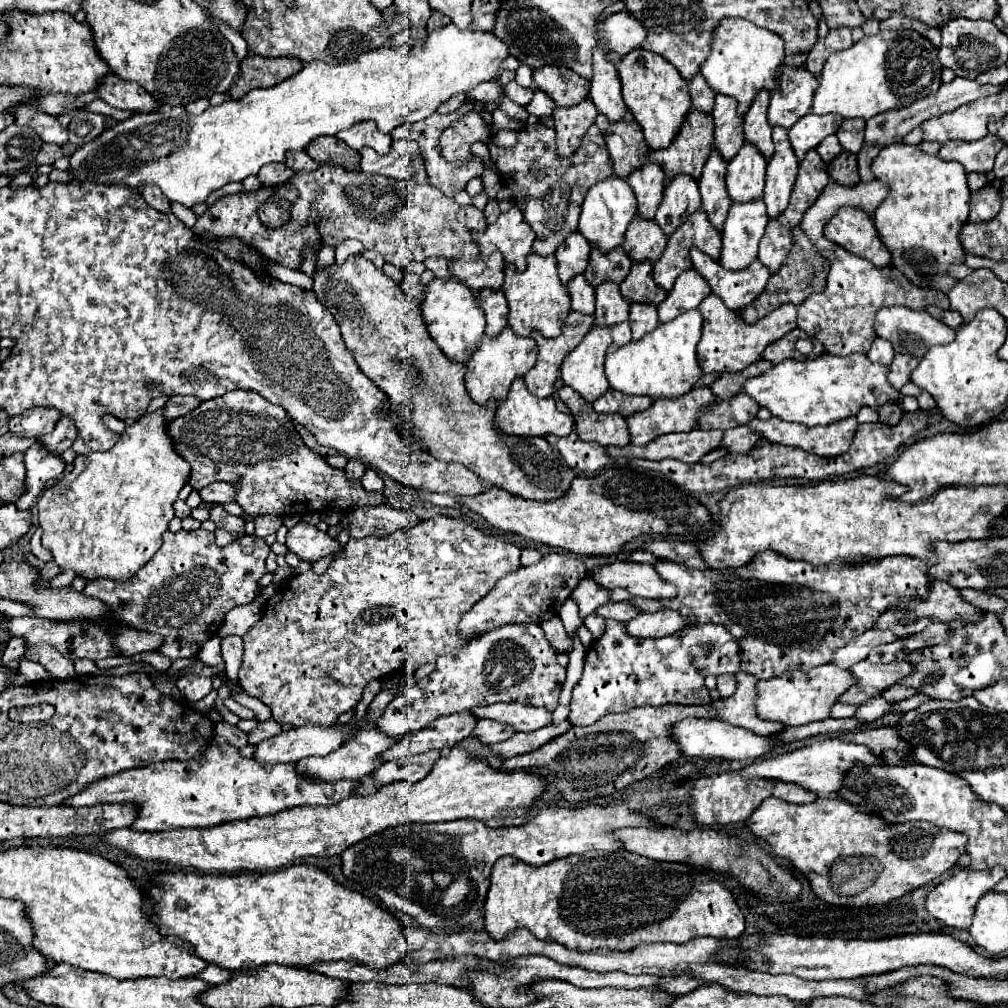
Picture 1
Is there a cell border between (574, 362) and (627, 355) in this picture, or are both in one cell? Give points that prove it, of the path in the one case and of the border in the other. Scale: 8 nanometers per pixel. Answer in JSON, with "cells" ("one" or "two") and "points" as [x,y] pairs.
{"cells":"two","points":[[611,389],[605,375],[605,359],[609,347],[613,344],[622,347],[633,339]]}

